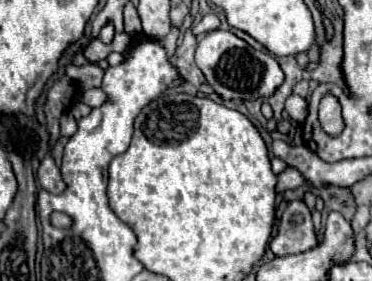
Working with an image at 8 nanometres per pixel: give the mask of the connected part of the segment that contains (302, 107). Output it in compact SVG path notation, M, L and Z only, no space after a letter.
M292 94L288 100L286 100L286 112L290 114L290 118L302 122L306 118L306 110L308 110L308 104L302 96L298 94Z

